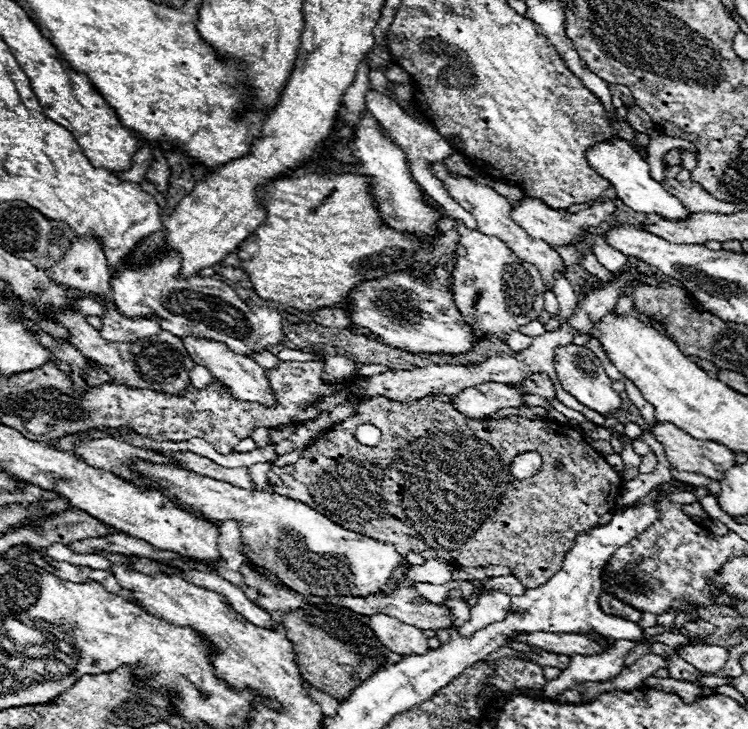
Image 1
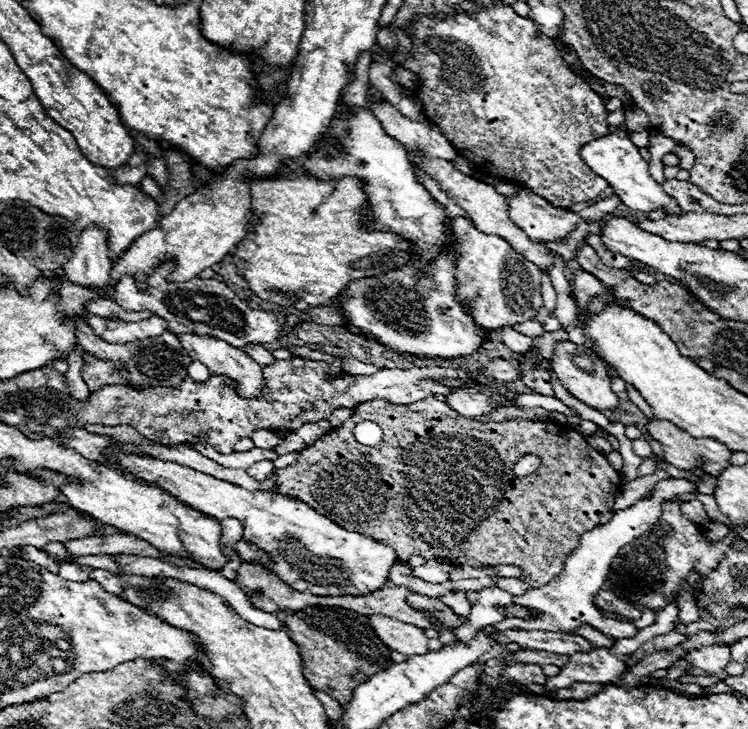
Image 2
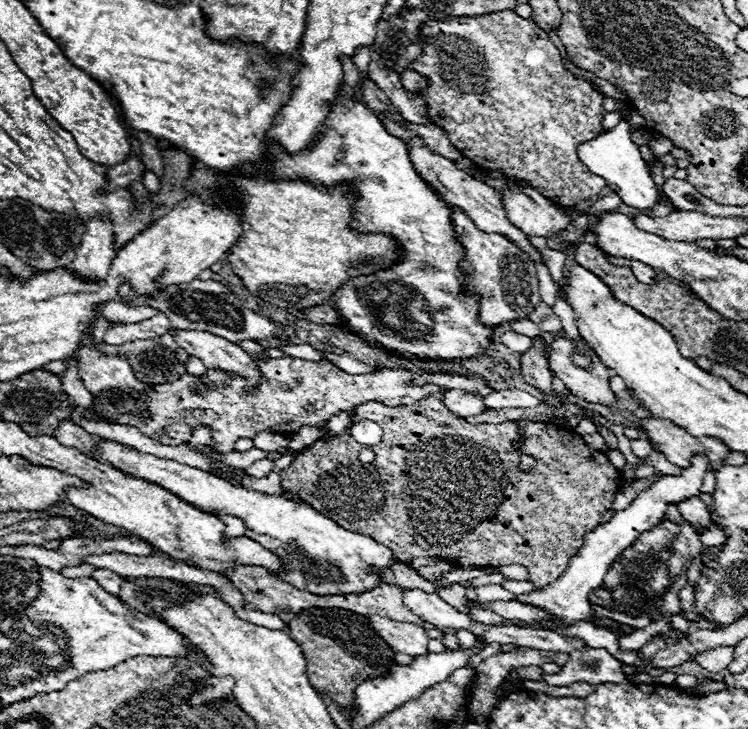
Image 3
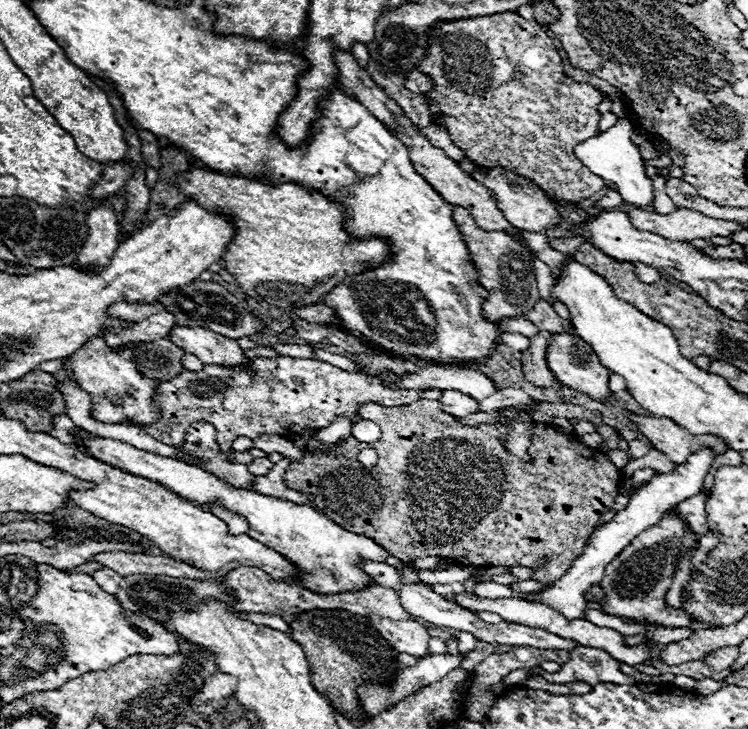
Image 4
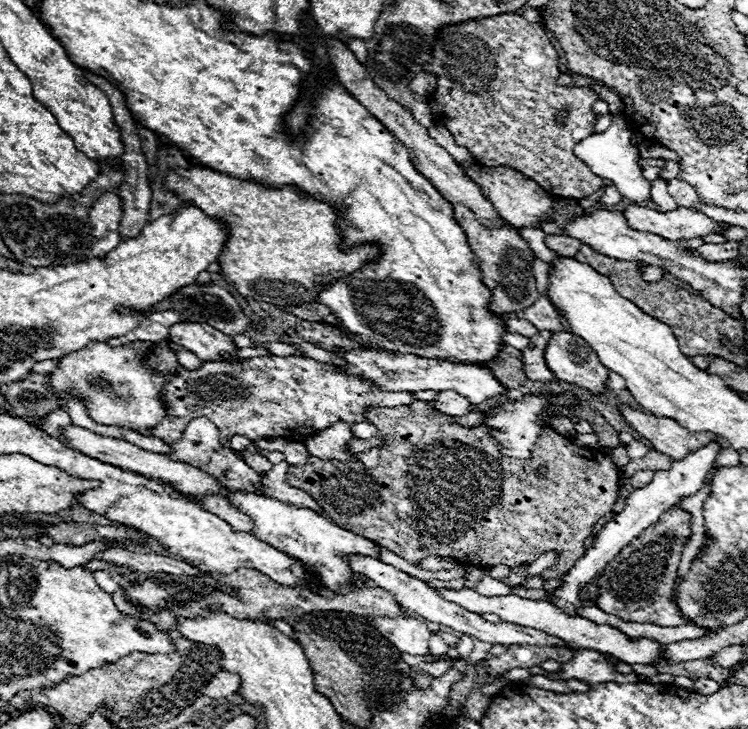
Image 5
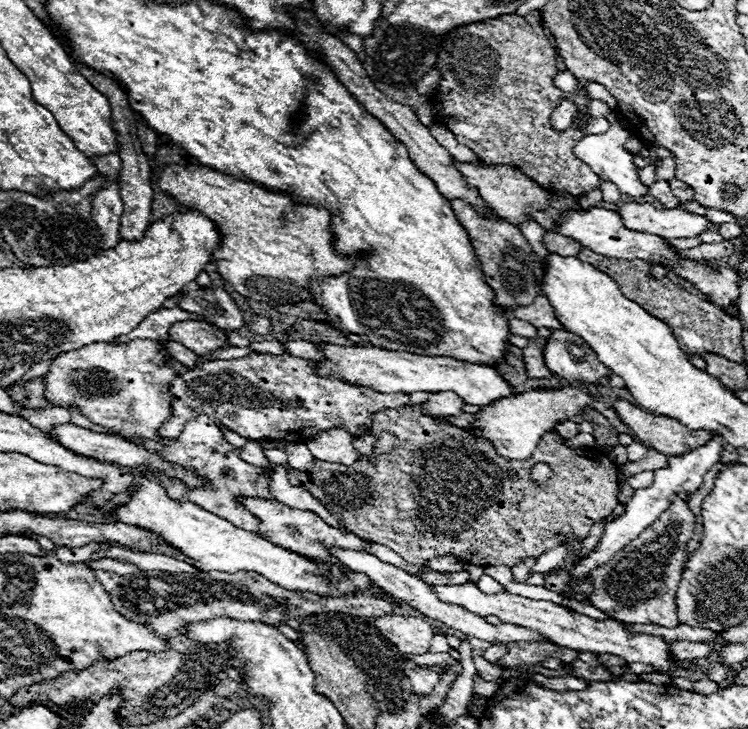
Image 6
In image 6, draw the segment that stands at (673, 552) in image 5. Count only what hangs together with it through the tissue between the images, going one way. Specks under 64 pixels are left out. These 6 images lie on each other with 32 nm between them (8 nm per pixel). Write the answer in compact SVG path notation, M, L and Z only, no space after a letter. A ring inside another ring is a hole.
M680 494L674 506L662 512L654 526L648 526L634 542L626 544L602 568L592 572L592 606L622 622L650 622L666 628L674 628L680 624L676 616L674 594L682 578L684 548L694 534L694 514L688 510L686 498L688 494Z

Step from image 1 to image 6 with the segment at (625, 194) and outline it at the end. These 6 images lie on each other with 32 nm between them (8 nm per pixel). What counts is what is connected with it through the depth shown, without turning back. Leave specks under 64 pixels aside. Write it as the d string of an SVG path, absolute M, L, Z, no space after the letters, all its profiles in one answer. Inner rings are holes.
M618 120L618 122L612 122L608 132L604 134L590 134L590 136L584 136L576 146L574 146L574 154L586 162L594 174L598 174L602 180L608 180L608 182L614 182L618 186L618 190L622 194L628 194L632 200L642 200L646 194L648 194L648 186L644 182L640 182L640 176L638 176L638 168L634 166L634 154L628 152L624 148L626 140L632 136L630 128L626 126L626 122Z

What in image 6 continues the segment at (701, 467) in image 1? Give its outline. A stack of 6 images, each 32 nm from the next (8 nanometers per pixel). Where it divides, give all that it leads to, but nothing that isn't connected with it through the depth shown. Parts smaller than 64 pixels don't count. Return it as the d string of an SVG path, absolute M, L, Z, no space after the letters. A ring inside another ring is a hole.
M616 400L614 410L642 442L666 456L682 456L684 452L704 446L712 438L706 430L688 430L674 418L644 412L626 400Z

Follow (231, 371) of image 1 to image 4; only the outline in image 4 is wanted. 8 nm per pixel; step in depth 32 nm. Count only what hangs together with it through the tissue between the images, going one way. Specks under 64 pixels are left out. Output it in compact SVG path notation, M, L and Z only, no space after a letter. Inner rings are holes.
M172 328L170 338L176 346L194 354L204 364L220 364L220 366L242 368L250 362L250 358L244 356L242 348L234 340L228 340L220 334L214 334L212 330Z

